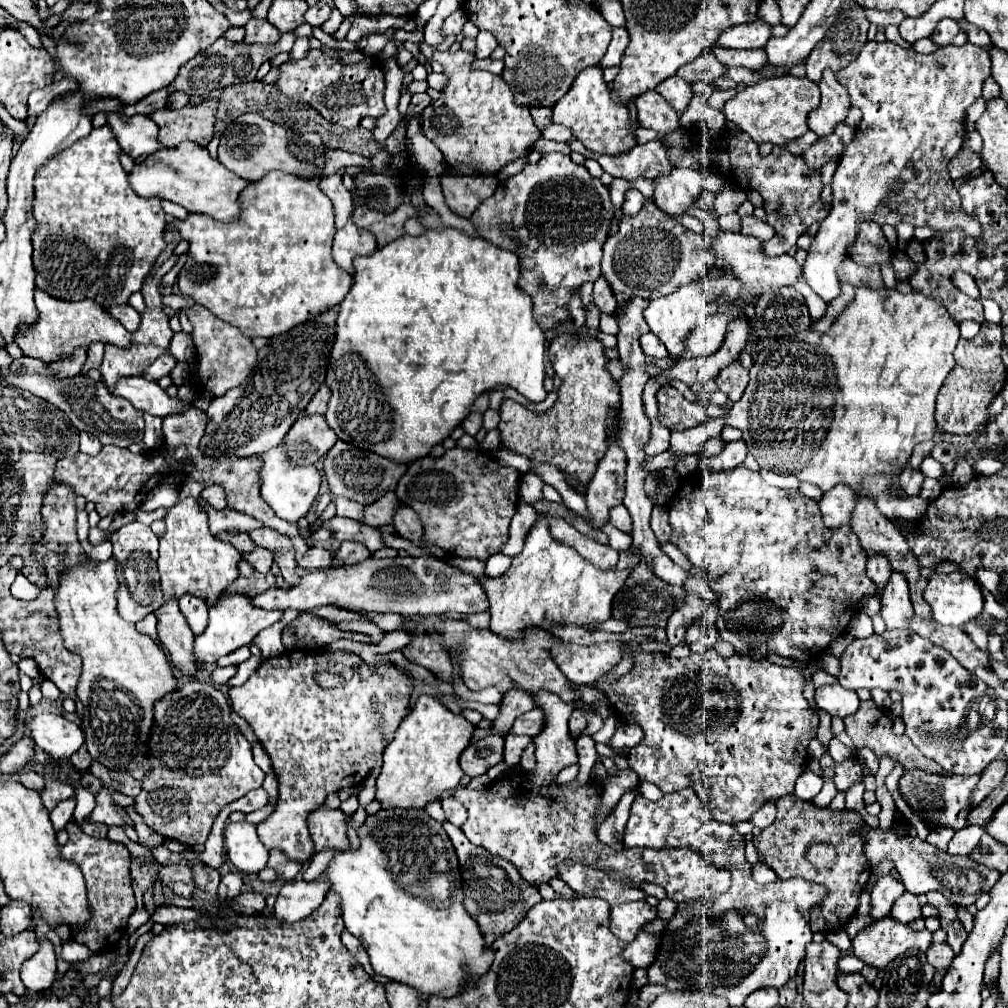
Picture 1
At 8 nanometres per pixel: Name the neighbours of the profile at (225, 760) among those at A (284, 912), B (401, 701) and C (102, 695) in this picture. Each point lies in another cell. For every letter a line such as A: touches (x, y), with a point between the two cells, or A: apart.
A: apart
B: touches (229, 703)
C: touches (154, 718)

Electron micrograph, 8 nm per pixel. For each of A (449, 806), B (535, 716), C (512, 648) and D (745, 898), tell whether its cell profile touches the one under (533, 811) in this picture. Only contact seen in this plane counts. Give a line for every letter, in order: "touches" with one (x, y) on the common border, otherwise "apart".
A: touches (463, 806)
B: touches (543, 721)
C: touches (555, 693)
D: touches (694, 851)

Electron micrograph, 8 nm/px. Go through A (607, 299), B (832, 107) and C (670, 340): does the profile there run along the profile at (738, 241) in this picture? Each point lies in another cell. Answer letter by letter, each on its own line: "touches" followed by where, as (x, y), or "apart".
A: apart
B: apart
C: touches (741, 285)

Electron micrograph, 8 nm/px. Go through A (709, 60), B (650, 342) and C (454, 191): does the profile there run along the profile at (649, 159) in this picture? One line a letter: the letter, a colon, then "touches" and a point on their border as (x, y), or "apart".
A: apart
B: apart
C: apart

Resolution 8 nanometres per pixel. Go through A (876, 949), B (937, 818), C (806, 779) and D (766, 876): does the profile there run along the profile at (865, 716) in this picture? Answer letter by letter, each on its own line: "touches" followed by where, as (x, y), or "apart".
A: apart
B: touches (928, 772)
C: apart
D: apart

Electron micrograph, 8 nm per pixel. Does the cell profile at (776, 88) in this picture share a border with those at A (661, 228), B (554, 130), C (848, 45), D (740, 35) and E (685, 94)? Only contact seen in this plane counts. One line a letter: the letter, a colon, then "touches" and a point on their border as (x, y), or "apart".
A: apart
B: apart
C: touches (811, 80)
D: apart
E: apart

